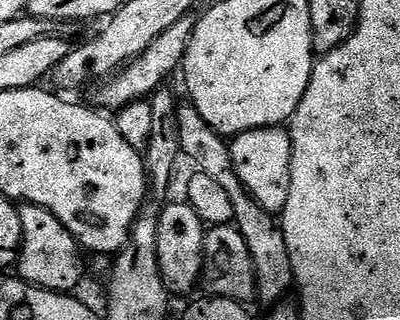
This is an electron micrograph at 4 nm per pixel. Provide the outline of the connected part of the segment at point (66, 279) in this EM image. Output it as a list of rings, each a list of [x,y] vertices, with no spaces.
[[[32,203],[22,204],[19,207],[19,216],[23,244],[19,250],[18,278],[32,287],[41,287],[45,291],[74,292],[74,287],[83,275],[83,267],[79,264],[81,248],[69,233],[69,229],[65,229],[65,225],[61,225],[61,221],[57,221],[57,217],[49,213],[49,209]]]

